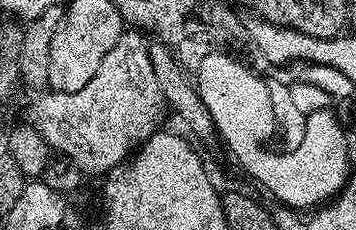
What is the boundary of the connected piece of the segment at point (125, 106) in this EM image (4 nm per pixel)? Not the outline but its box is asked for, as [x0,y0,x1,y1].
[28,30,167,174]

